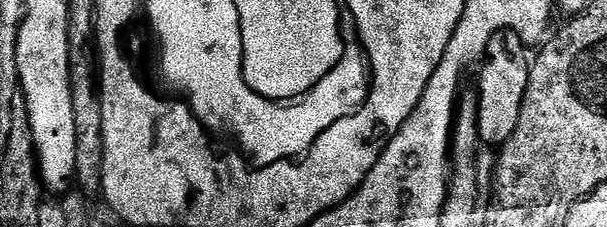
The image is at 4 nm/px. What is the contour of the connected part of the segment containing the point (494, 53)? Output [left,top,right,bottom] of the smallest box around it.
[477,31,531,145]

